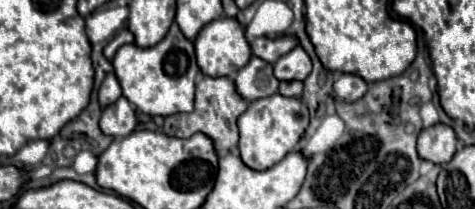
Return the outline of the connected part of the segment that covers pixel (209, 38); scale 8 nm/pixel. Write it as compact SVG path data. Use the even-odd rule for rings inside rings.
M218 18L206 24L196 36L194 48L198 68L212 78L234 76L252 56L244 28L234 18Z

